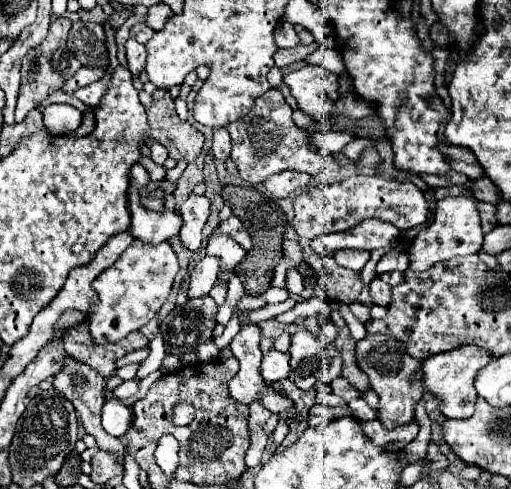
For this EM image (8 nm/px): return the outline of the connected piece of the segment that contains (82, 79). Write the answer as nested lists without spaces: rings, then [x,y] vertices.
[[[104,66],[104,68],[80,68],[80,70],[64,84],[62,90],[68,92],[68,94],[74,94],[76,88],[82,88],[82,86],[88,86],[88,84],[100,80],[100,78],[106,74],[106,68],[108,68],[108,66]]]

